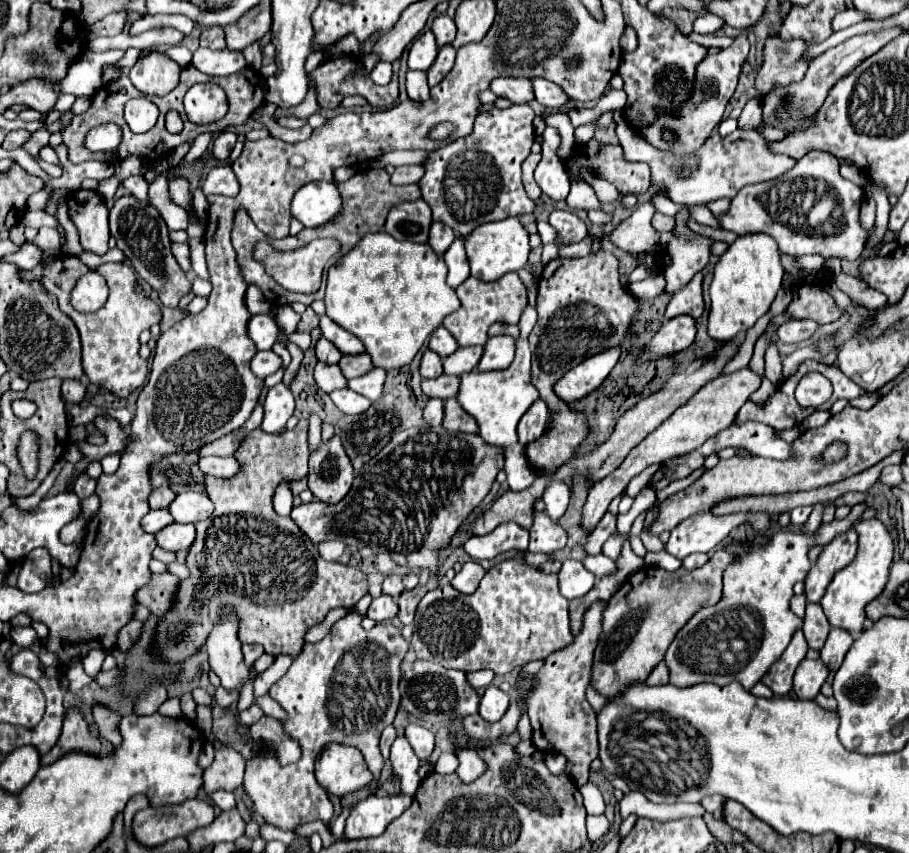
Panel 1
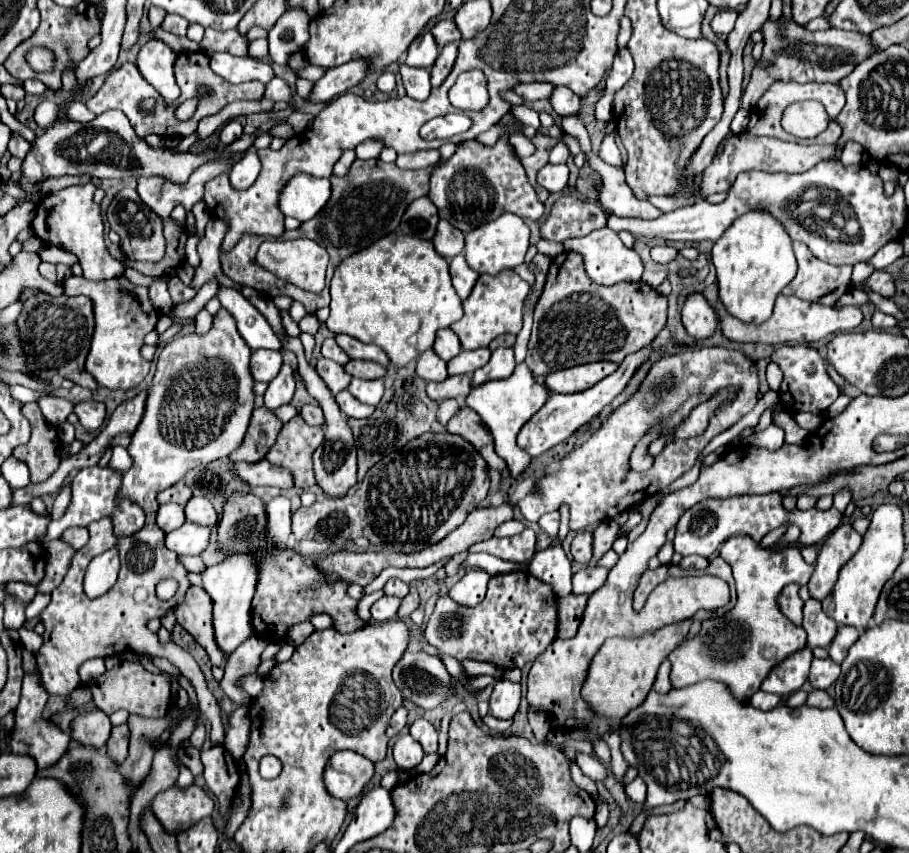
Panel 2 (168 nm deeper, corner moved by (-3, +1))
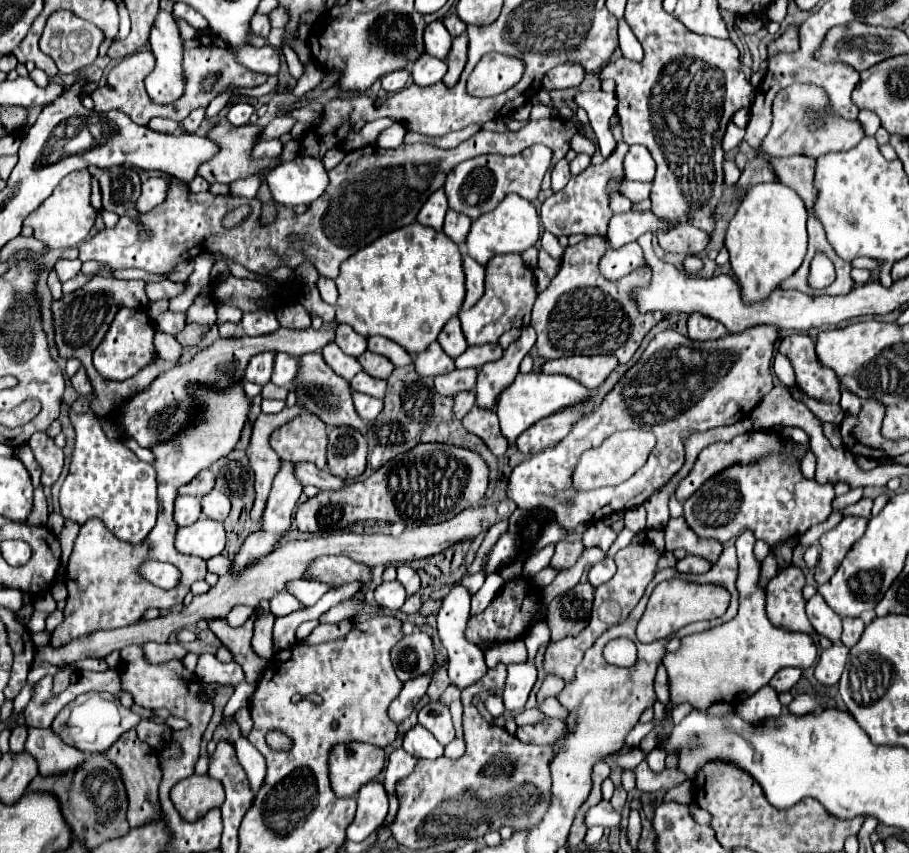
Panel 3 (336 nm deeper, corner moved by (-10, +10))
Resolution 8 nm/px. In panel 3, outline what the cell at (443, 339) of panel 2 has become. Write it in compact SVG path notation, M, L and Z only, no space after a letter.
M453 316L447 326L443 328L443 332L439 334L437 342L441 344L441 348L451 356L451 358L457 358L459 354L463 354L467 350L467 342L465 342L465 336L463 336L463 330L461 330L461 322L457 316Z

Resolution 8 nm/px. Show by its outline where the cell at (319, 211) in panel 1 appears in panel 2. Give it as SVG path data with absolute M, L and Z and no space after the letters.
M296 175L288 181L280 195L280 211L298 221L310 221L330 199L330 179L312 175Z

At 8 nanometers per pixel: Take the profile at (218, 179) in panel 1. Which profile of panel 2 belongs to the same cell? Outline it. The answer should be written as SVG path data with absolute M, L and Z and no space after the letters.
M248 151L248 155L244 155L240 159L240 163L236 163L230 173L228 173L228 179L230 179L230 185L232 189L236 191L246 191L250 187L250 183L256 181L260 173L260 159L256 155L256 151Z

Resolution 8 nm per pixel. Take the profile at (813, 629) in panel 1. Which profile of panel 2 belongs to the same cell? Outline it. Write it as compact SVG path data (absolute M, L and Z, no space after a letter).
M816 599L806 601L802 627L808 633L808 647L810 649L814 649L814 647L824 647L826 649L832 643L832 639L836 635L836 629L838 629L836 621L832 621L824 613L820 601L816 601Z

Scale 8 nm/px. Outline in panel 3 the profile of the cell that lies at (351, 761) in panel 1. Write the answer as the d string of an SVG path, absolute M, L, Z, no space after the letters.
M363 742L337 744L329 754L329 778L335 796L353 798L359 788L373 780L385 764L381 748Z

